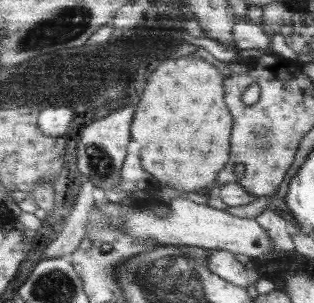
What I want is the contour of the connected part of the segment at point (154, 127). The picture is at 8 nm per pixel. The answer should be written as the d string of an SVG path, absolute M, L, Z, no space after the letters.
M184 55L184 57L168 57L168 59L162 61L162 63L158 65L158 69L144 81L145 87L140 91L141 96L137 106L135 106L136 115L133 117L130 133L131 139L140 144L140 163L142 169L152 174L152 176L158 180L159 185L172 186L180 191L198 193L202 193L202 190L208 190L213 193L214 189L219 187L218 183L214 181L214 177L216 177L216 173L226 165L226 159L228 159L228 139L230 139L230 131L232 131L234 123L234 119L232 119L232 115L230 115L230 111L228 111L228 107L226 107L226 103L224 103L225 89L223 81L226 77L225 74L226 73L214 67L212 63L208 63L208 61L204 61L204 59L196 57L196 55Z

